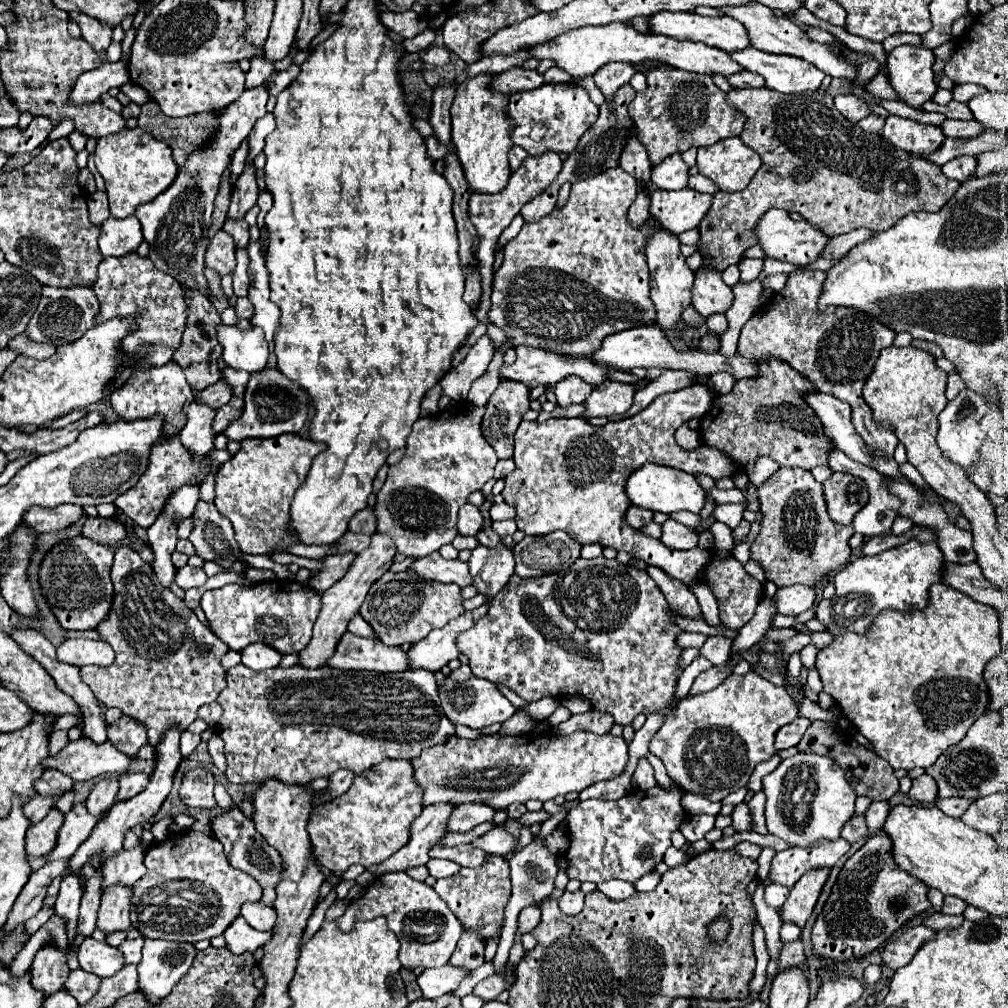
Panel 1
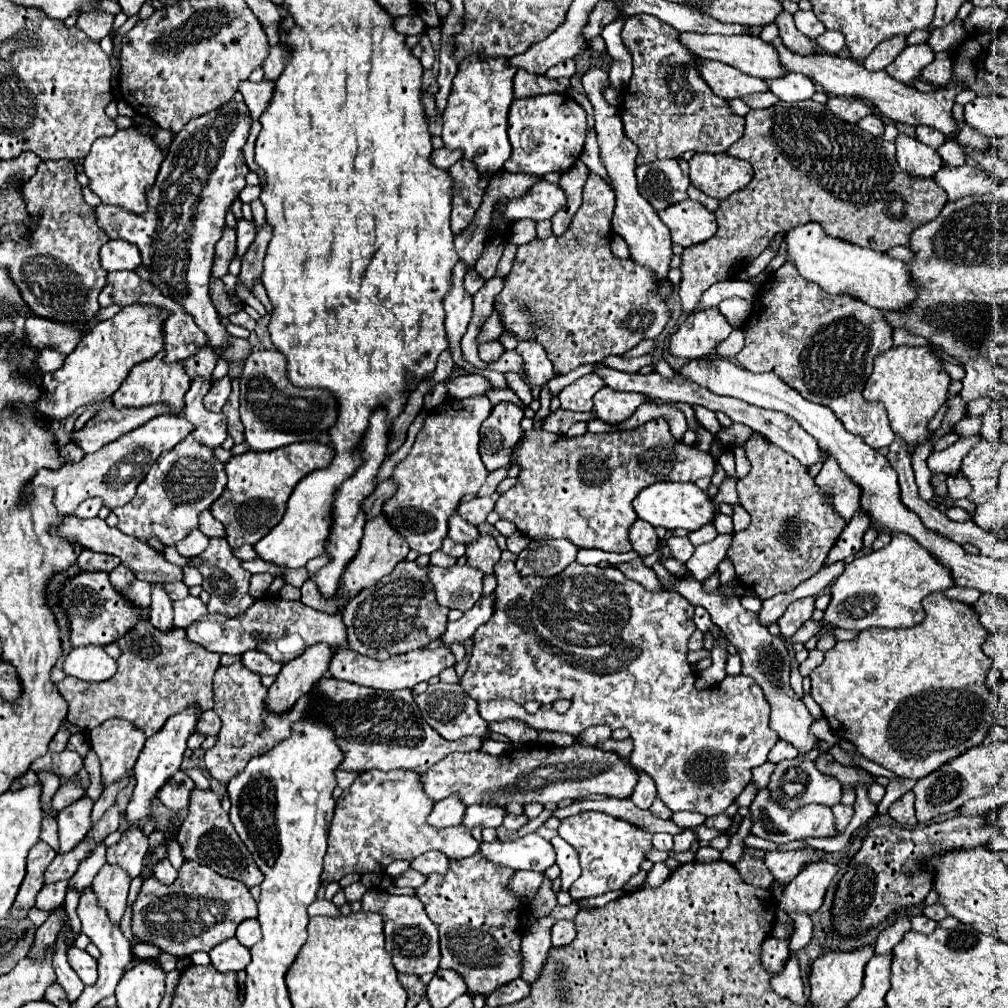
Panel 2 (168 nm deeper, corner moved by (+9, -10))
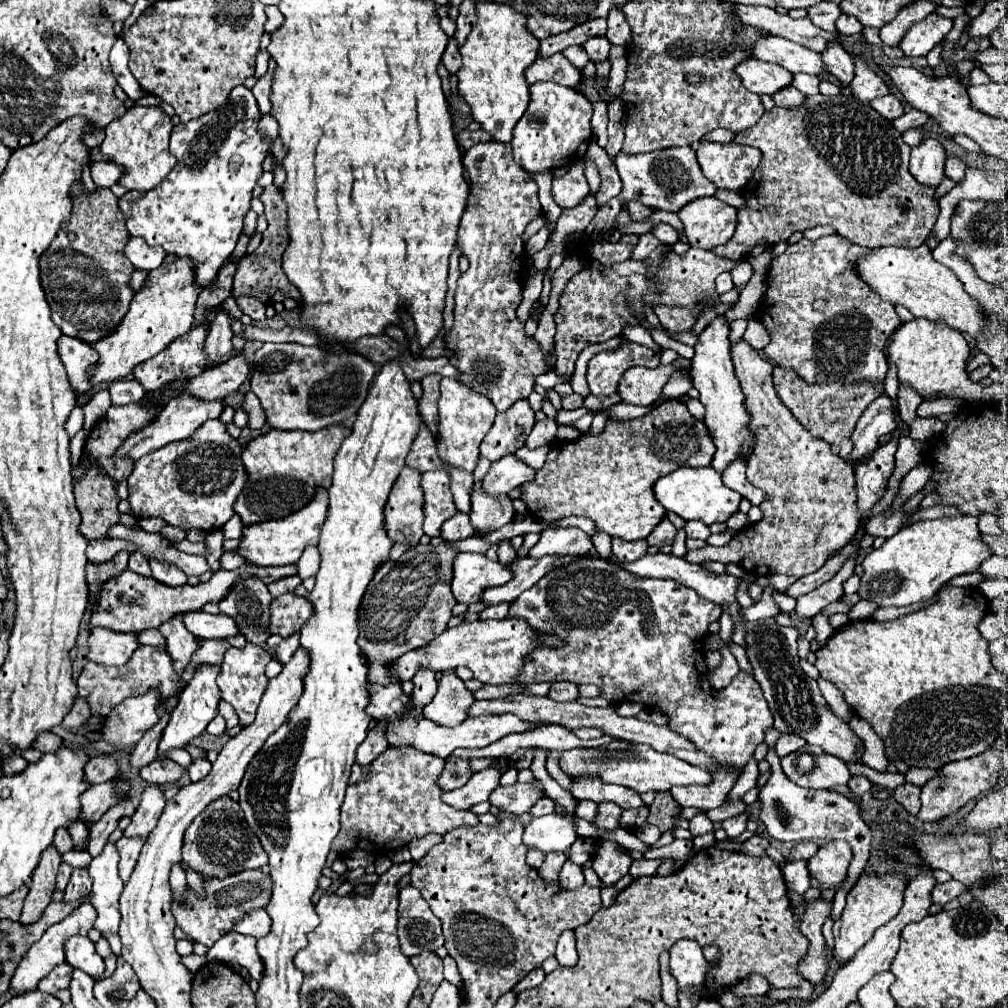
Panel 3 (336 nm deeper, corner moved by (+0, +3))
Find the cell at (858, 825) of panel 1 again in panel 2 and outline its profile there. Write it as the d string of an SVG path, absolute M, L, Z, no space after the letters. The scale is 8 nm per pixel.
M837 804L833 808L833 814L835 814L835 820L837 820L837 830L843 832L845 826L851 822L853 818L853 806L845 806L845 804Z

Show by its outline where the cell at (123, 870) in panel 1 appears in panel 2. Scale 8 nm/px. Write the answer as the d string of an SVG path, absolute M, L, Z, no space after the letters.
M131 826L123 832L121 840L115 846L107 848L107 862L125 868L131 878L137 878L141 874L147 850L149 850L147 836L139 826Z

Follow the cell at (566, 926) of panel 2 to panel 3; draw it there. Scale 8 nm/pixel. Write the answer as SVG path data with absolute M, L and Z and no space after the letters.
M572 929L562 931L562 935L558 939L558 947L556 947L556 959L564 967L566 965L576 965L578 953L576 953L576 941L574 941L574 931Z

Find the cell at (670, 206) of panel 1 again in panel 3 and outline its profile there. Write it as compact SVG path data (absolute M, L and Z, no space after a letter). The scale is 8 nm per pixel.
M702 197L686 203L678 211L678 217L690 247L712 249L726 243L736 229L736 209L716 197Z

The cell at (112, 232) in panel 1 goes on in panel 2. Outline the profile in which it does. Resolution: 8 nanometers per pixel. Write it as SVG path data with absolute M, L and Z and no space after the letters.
M109 240L101 248L101 266L107 272L113 270L137 270L141 266L141 254L135 244L123 240Z

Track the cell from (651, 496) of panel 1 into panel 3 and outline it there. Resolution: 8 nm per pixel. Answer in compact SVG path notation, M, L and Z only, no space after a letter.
M680 467L660 477L654 485L654 497L666 511L674 511L684 521L702 519L706 525L716 521L726 521L734 511L738 511L742 499L740 493L728 489L722 483L722 475L712 467Z

